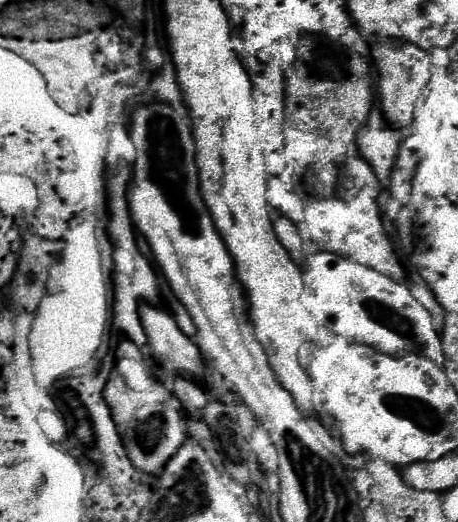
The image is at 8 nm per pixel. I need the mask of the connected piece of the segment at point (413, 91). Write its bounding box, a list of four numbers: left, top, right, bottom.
[370,41,431,127]

